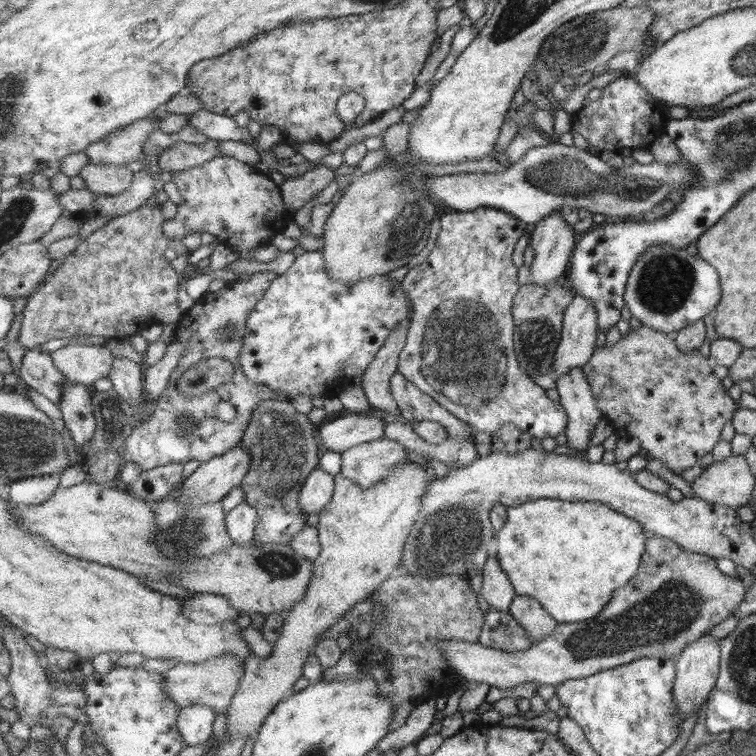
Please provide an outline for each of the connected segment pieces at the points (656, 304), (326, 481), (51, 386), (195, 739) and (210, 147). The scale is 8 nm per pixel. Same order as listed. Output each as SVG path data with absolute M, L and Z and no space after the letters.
M651 246L639 257L630 270L624 302L632 317L652 330L663 334L676 334L682 329L702 320L720 300L718 274L704 260L691 256L687 250L677 250L672 246Z
M318 466L306 481L301 504L308 514L322 512L332 502L337 487L337 477Z
M29 349L23 360L20 376L32 388L62 404L69 378L58 368L51 353Z
M205 705L189 707L181 712L179 726L188 746L205 746L214 738L216 710Z
M210 139L204 144L178 141L158 158L162 170L175 173L184 169L202 166L222 155L222 141Z

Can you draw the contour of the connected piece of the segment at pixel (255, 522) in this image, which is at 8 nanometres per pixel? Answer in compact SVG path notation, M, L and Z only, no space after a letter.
M243 502L228 513L228 526L232 539L238 545L250 545L257 539L257 528L260 524L260 513L254 505Z

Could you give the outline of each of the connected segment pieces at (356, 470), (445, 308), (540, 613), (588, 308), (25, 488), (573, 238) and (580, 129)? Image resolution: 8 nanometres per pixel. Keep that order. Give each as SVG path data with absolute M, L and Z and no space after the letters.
M384 436L343 453L343 475L366 488L384 482L397 467L412 463L408 448Z
M482 207L472 211L446 211L441 215L441 223L443 225L442 232L436 243L436 247L429 255L427 260L420 266L414 267L404 280L402 286L409 292L412 298L414 308L414 319L410 330L410 337L404 352L402 352L400 372L419 386L424 392L436 398L442 406L446 406L452 414L456 414L464 424L469 428L474 428L478 432L487 432L493 434L500 426L512 424L520 431L526 431L530 436L536 438L556 438L556 435L566 432L567 416L560 403L552 401L539 385L534 383L532 378L525 374L522 369L520 360L516 353L516 324L513 318L513 298L520 291L518 284L518 267L513 264L513 254L516 250L516 244L520 236L524 234L527 227L520 219L510 216L498 208Z
M515 594L509 612L522 624L528 638L534 643L542 641L555 631L557 620L546 614L534 598Z
M575 295L563 316L561 341L557 346L552 372L568 374L572 368L582 368L596 350L597 314L589 298Z
M64 474L51 476L33 476L23 480L14 481L11 485L11 502L14 505L41 505L54 497L60 489Z
M558 211L540 220L533 228L529 240L535 257L530 267L532 283L553 286L561 282L579 235L562 221Z
M634 75L618 77L612 80L604 89L602 96L596 101L590 101L571 115L571 126L574 132L582 135L589 143L598 146L601 151L617 151L623 148L646 149L654 139L665 131L666 119L663 104L658 102L635 79Z

